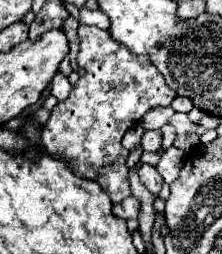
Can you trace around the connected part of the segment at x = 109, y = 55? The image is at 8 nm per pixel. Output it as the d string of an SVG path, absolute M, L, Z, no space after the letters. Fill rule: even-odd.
M80 25L78 27L78 37L80 37L80 55L78 55L78 65L86 71L80 75L76 85L72 85L72 93L66 101L58 101L56 107L50 113L48 123L42 127L42 143L44 149L60 159L66 159L68 163L74 163L74 171L82 177L88 177L92 181L98 181L106 193L110 195L112 203L120 203L124 197L130 195L130 183L128 183L128 149L122 147L122 137L124 133L132 127L138 125L144 113L148 113L154 107L168 107L172 99L176 97L176 91L172 91L156 65L148 57L138 57L132 55L122 43L114 41L108 31L102 31L98 27L90 25Z

